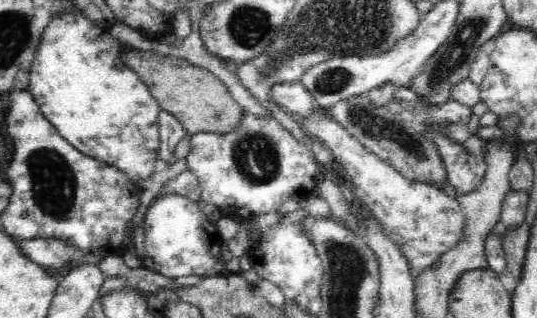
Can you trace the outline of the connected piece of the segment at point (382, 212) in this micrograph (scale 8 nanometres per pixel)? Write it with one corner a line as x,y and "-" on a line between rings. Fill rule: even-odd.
316,107
311,113
300,114
298,120
308,137
321,140
332,150
334,160
343,166
345,177
354,185
355,195
367,211
380,221
388,239
407,257
414,276
429,268
462,239
466,220
456,198
444,194
443,190
433,185
405,178
387,161
367,151
327,110

